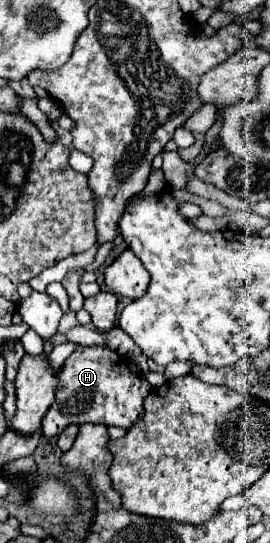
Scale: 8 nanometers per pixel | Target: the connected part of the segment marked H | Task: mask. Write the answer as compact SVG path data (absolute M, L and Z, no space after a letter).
M108 345L78 347L64 361L58 379L60 379L60 383L58 383L58 391L56 391L56 401L42 419L42 431L48 437L58 435L66 425L72 425L72 423L78 423L78 425L80 423L102 423L102 425L116 425L122 429L130 429L132 425L136 425L136 421L140 421L140 417L144 417L144 405L142 403L152 389L152 385L146 379L142 379L138 373L132 373L128 363Z

